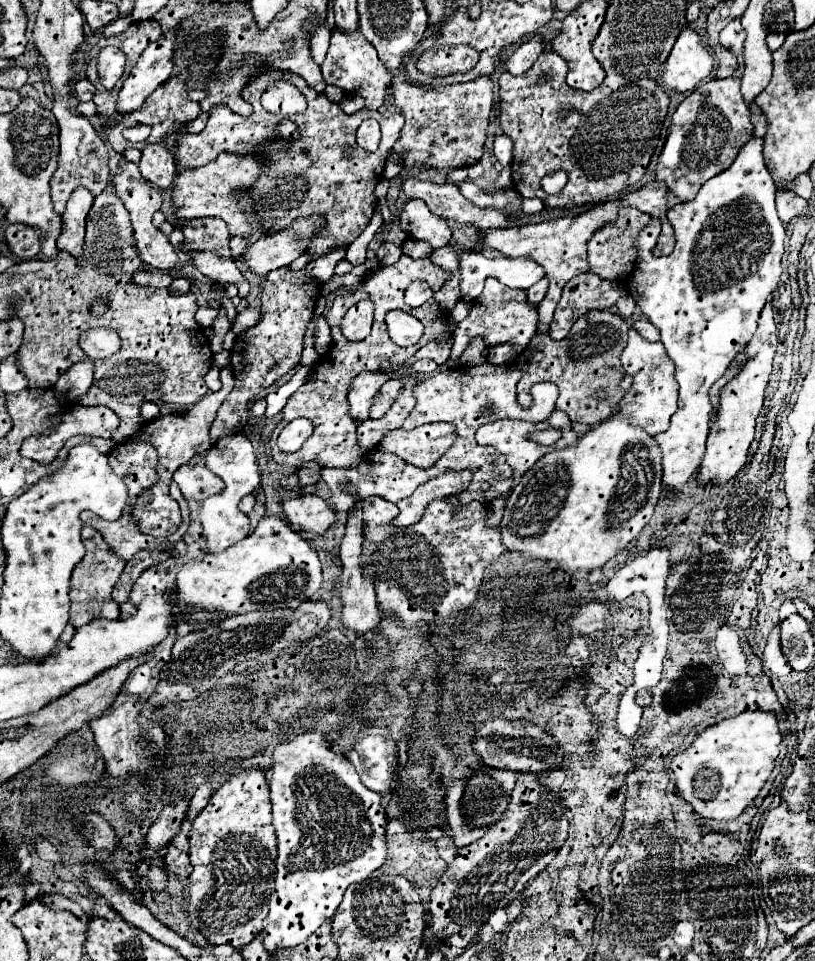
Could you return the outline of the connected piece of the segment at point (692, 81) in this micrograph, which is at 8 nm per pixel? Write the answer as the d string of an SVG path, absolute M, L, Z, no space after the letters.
M682 29L662 71L664 87L686 93L704 81L714 69L714 59L702 45L702 39L692 29Z

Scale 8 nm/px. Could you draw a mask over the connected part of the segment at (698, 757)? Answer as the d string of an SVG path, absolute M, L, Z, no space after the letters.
M748 709L736 717L728 717L706 727L686 751L670 759L678 795L688 801L700 817L716 821L734 819L742 811L742 803L750 803L748 799L742 801L742 795L748 795L748 785L752 783L752 799L756 799L762 785L768 781L778 757L780 741L782 735L776 715L762 709Z

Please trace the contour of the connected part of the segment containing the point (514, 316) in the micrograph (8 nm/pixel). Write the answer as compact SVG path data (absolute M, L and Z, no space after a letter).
M486 279L484 291L474 301L470 315L457 324L454 332L454 343L451 349L448 367L456 369L458 358L462 355L468 339L476 337L476 335L488 335L488 345L498 345L498 343L512 343L516 347L518 353L522 353L528 345L528 341L532 339L532 335L536 333L536 325L538 325L538 313L536 307L528 303L526 299L526 291L522 289L508 289L504 287L498 279Z

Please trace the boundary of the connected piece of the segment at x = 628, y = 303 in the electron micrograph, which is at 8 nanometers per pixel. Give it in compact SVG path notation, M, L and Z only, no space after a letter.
M623 296L618 299L616 306L621 316L631 316L635 308L635 301L631 296Z

